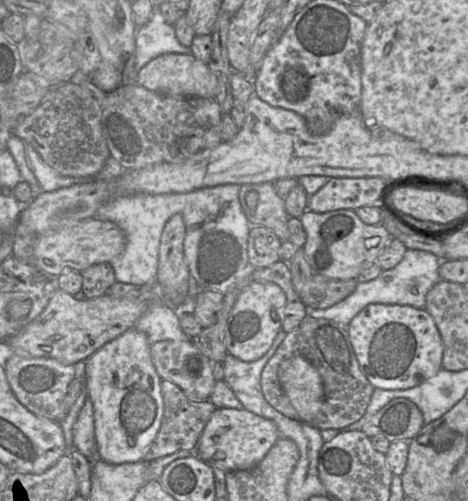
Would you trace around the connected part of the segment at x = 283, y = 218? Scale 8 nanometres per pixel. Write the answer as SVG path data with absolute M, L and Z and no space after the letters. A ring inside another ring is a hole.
M273 182L242 184L239 201L251 226L267 227L282 242L289 240L289 215L286 212L285 201L277 194Z

